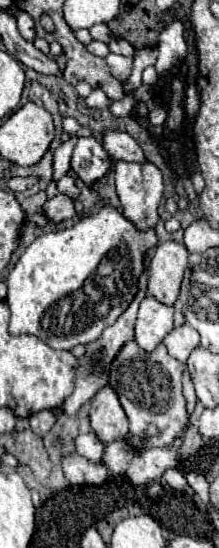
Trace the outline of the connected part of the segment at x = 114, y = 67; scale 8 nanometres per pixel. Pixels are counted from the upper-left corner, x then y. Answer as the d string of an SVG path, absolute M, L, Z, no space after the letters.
M108 53L108 55L106 55L106 63L108 63L108 67L110 67L110 73L112 73L118 81L126 83L126 79L128 79L130 73L132 73L134 57L124 57L124 55Z

